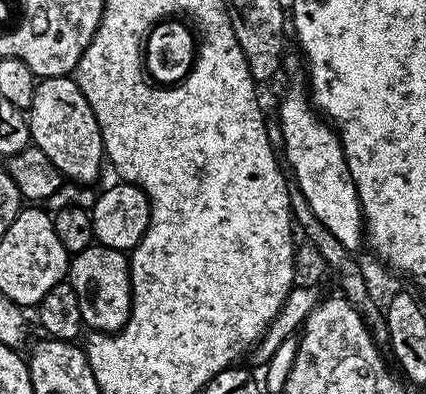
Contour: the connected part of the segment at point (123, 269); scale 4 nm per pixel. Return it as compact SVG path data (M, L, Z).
M98 243L74 253L69 260L69 283L81 298L81 318L88 329L97 332L119 332L131 316L130 307L124 306L129 300L131 270L126 251L104 248Z

